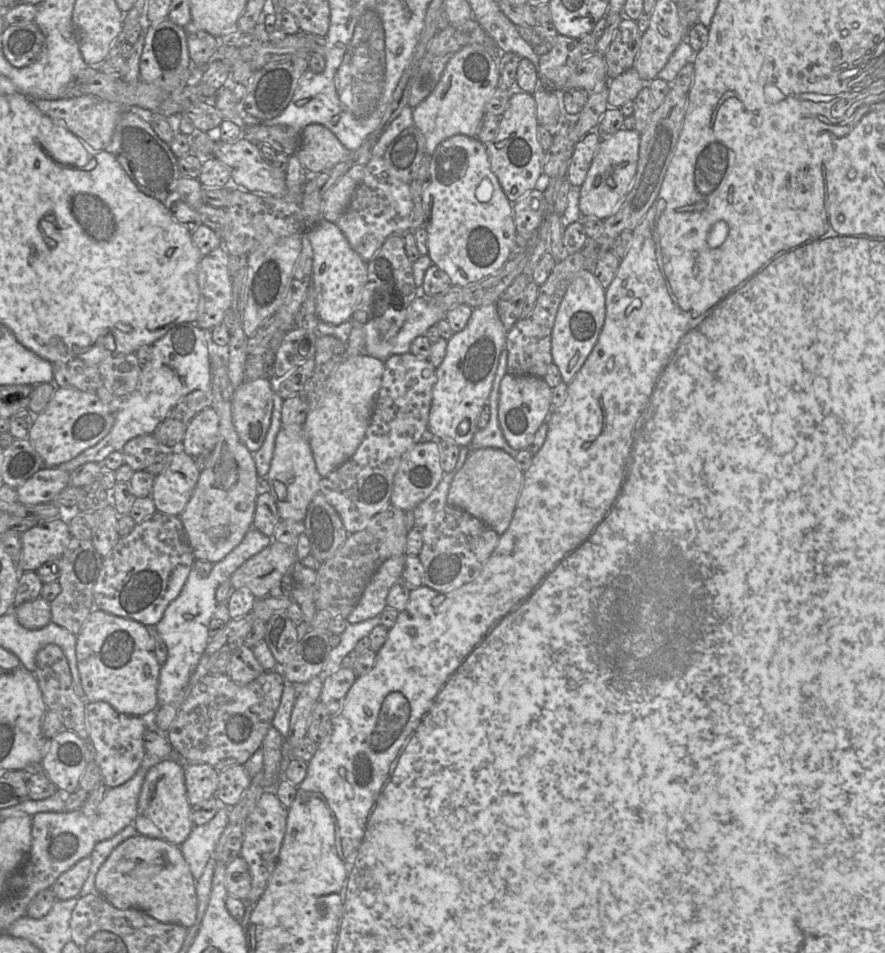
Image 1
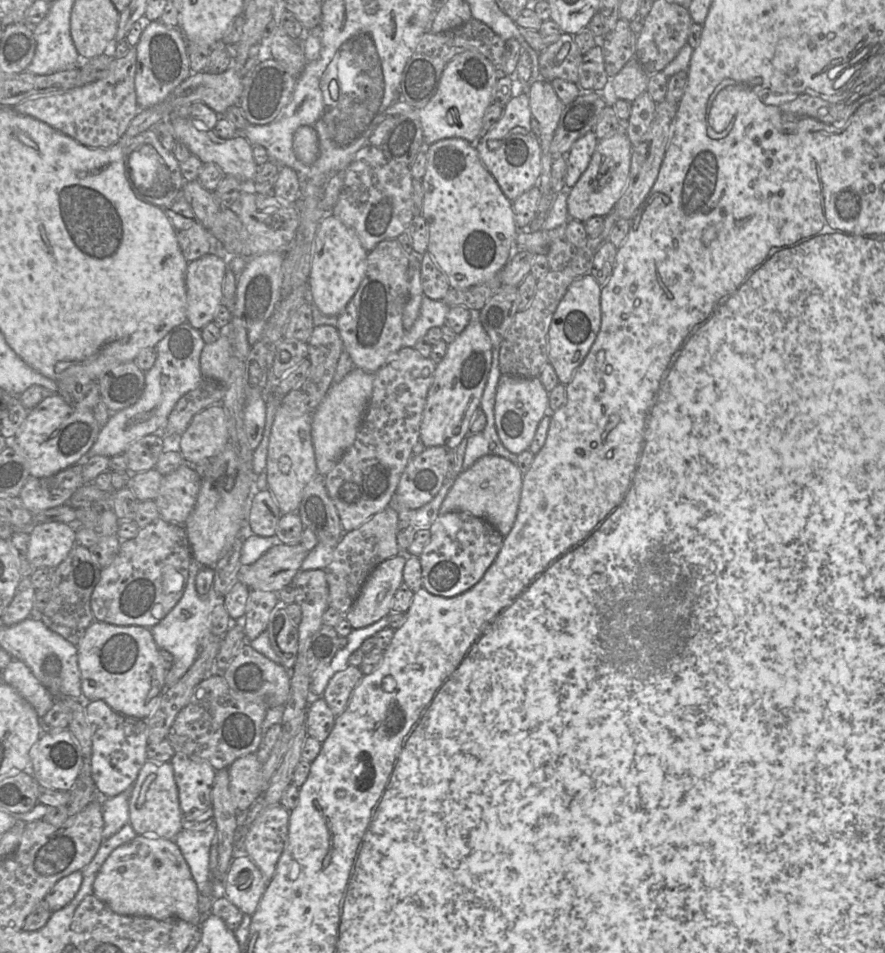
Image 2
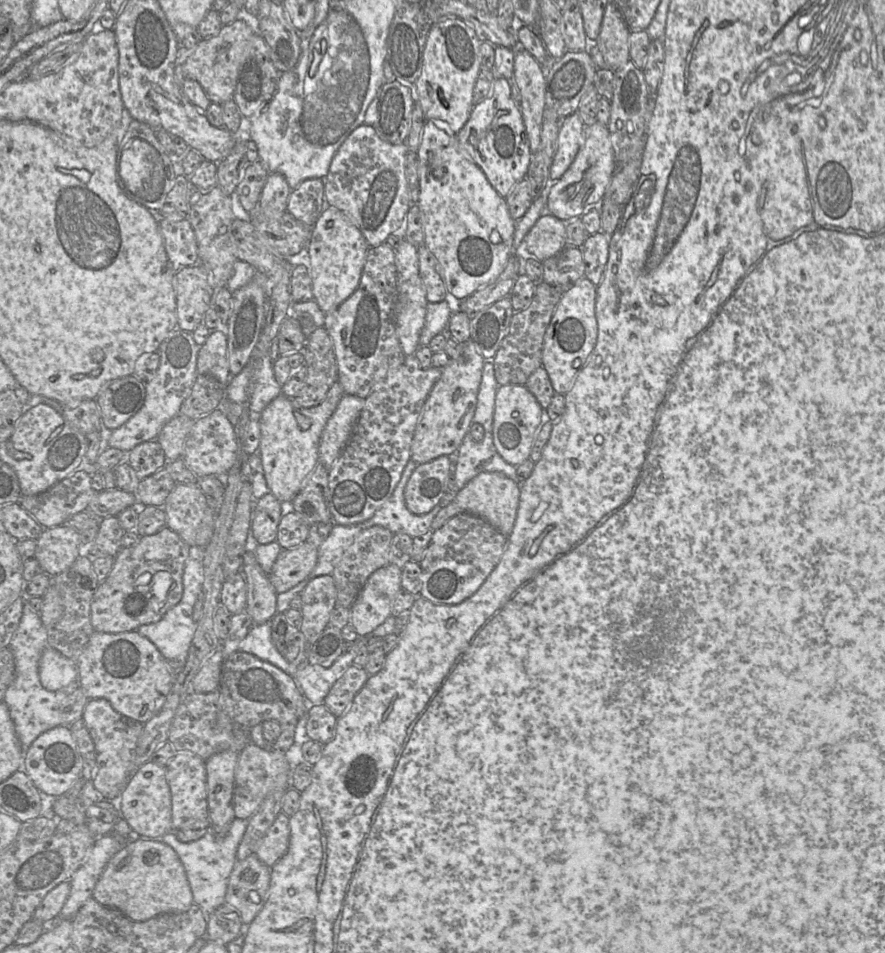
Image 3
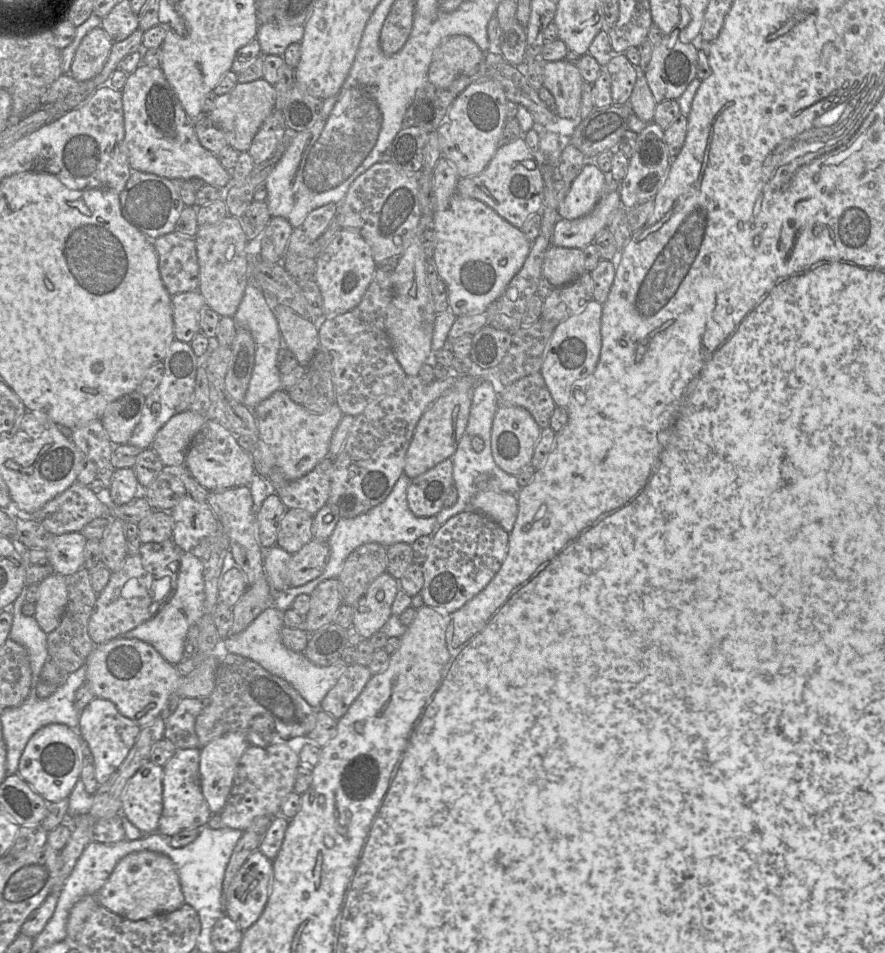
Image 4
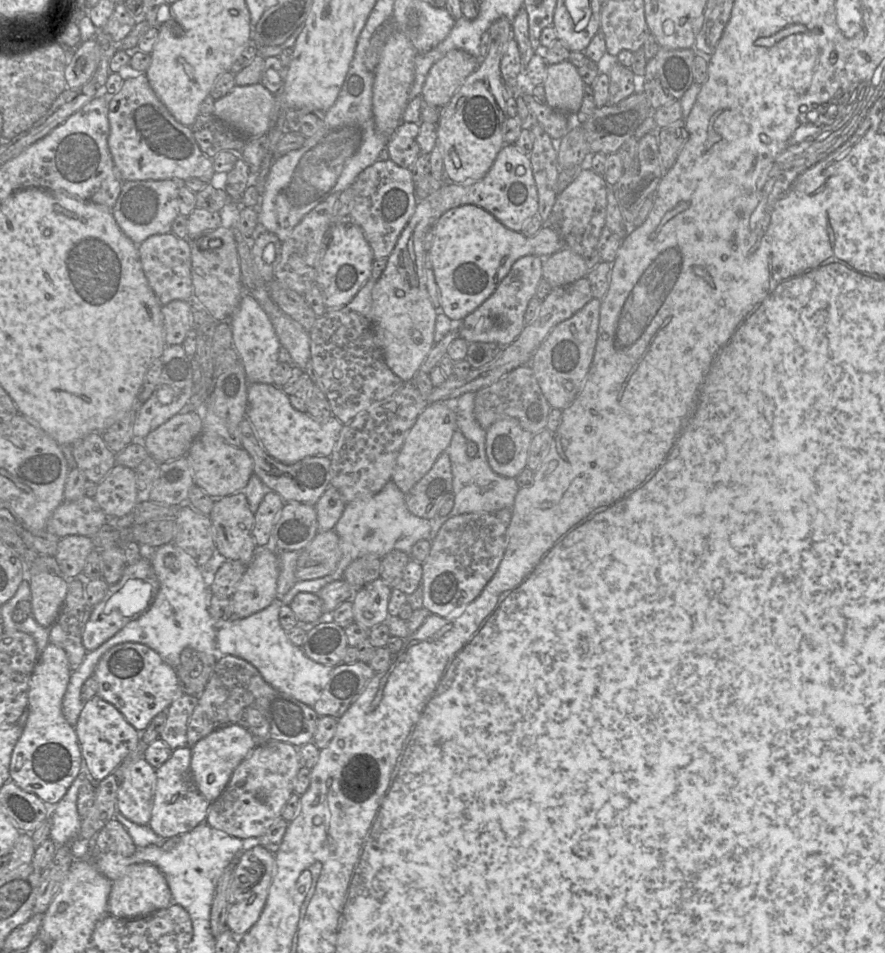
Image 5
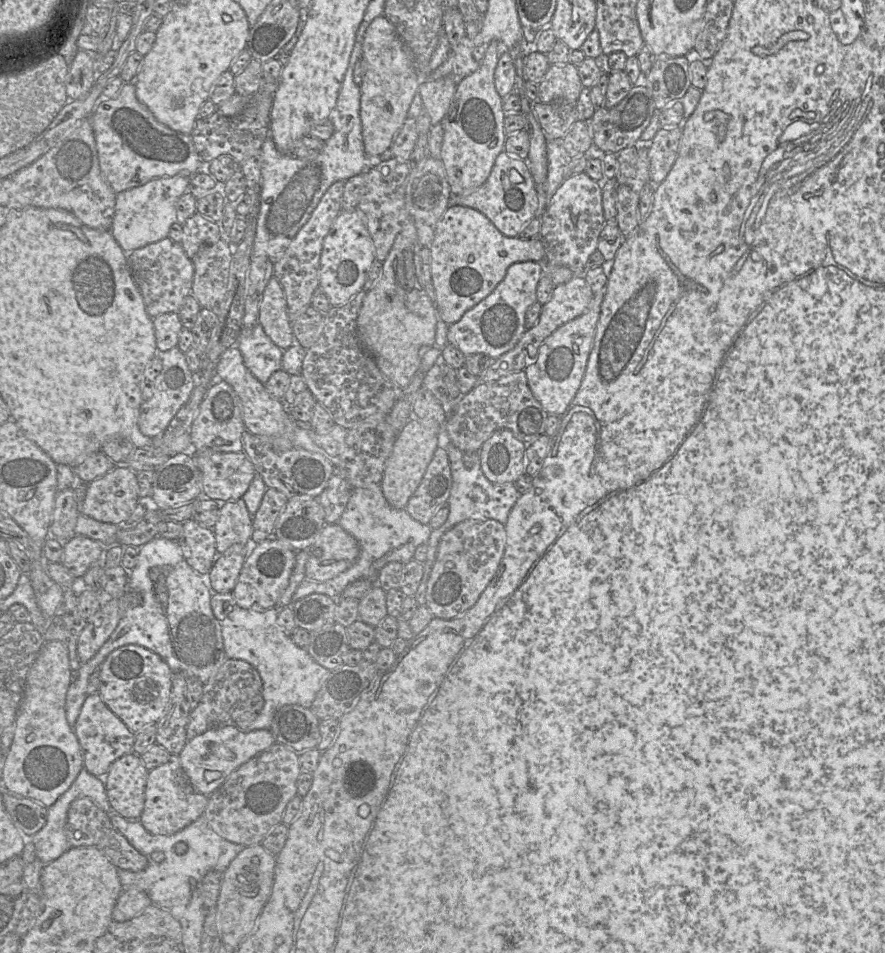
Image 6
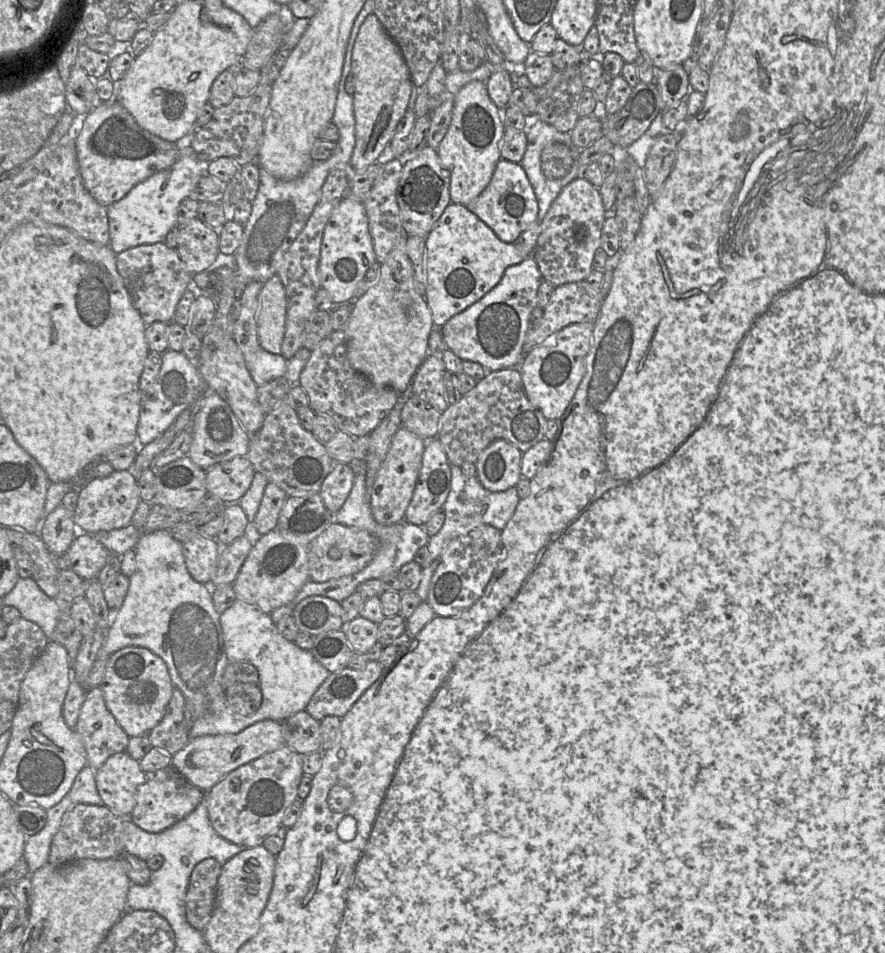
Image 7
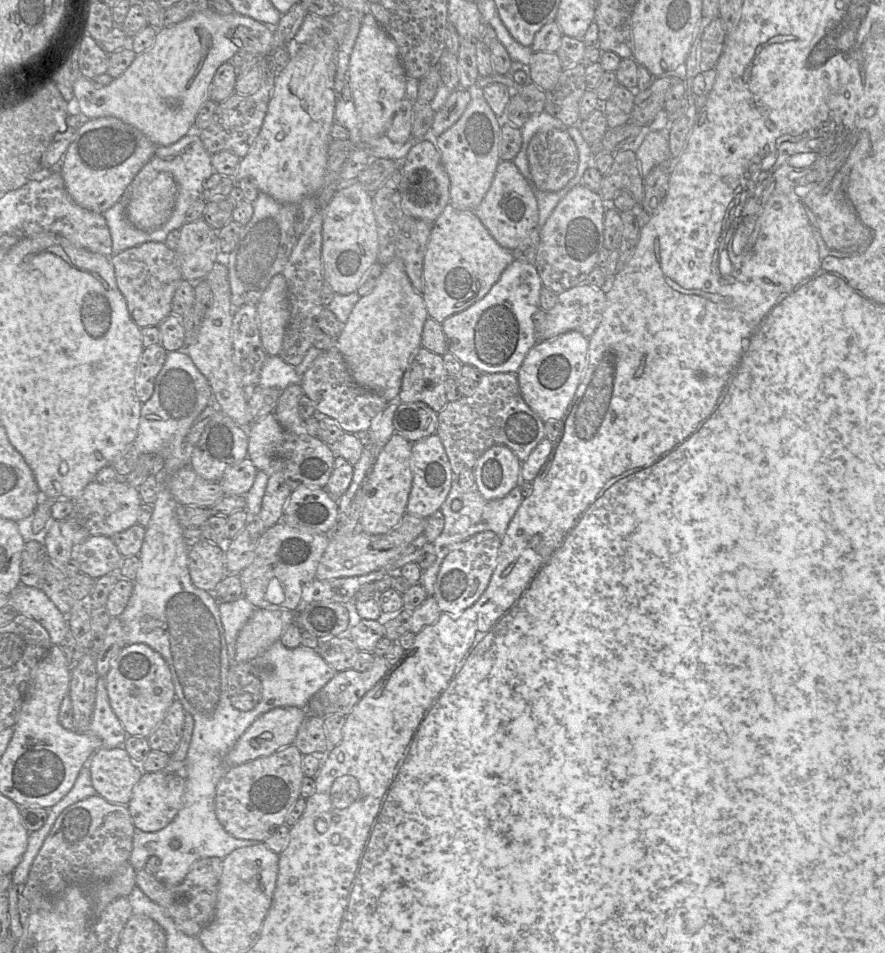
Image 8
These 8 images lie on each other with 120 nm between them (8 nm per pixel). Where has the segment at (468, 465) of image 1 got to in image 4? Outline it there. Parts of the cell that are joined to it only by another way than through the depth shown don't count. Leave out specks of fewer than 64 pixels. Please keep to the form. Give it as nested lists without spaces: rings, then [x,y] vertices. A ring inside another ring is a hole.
[[[480,491],[471,499],[471,509],[490,517],[510,534],[518,515],[517,495],[503,491]]]

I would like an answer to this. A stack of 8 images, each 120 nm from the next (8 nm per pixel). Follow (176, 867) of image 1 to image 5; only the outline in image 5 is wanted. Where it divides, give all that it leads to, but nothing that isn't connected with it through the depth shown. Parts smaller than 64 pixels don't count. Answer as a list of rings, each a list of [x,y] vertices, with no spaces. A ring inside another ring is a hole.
[[[149,863],[134,864],[126,869],[121,878],[112,882],[108,898],[108,914],[123,919],[141,918],[172,903],[172,894],[162,872]]]

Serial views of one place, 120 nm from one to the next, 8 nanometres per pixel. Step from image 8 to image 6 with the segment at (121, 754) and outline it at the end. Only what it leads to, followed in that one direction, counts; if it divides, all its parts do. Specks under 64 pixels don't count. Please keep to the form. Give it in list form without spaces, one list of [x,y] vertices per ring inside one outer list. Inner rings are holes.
[[[133,752],[111,765],[103,780],[115,813],[126,819],[139,820],[144,809],[148,773],[140,756]]]

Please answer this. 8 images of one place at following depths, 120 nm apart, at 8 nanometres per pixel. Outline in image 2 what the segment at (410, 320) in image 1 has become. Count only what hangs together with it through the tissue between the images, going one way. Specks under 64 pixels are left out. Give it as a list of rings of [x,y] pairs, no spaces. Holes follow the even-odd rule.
[[[424,295],[417,320],[408,331],[404,331],[402,346],[414,347],[419,340],[425,339],[430,328],[440,328],[447,323],[446,316],[450,308],[444,301],[433,300]]]

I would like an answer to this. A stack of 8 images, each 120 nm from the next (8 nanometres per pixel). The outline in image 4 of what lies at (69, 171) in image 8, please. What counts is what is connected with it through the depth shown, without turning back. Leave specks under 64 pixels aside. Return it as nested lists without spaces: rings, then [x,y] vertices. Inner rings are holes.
[[[140,64],[128,74],[122,93],[125,138],[129,164],[132,170],[155,174],[170,180],[199,178],[206,185],[222,190],[232,183],[231,172],[226,170],[216,155],[205,149],[199,142],[194,125],[188,119],[176,93],[165,78],[160,67],[152,68]]]

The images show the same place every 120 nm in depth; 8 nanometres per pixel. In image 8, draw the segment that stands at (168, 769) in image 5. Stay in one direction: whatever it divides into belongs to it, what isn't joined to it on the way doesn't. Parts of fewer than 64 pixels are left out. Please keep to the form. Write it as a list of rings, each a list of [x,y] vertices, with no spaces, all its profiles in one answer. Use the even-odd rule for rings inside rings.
[[[168,770],[144,773],[134,786],[127,805],[135,829],[157,832],[167,826],[183,806],[185,793],[186,779],[182,773]]]

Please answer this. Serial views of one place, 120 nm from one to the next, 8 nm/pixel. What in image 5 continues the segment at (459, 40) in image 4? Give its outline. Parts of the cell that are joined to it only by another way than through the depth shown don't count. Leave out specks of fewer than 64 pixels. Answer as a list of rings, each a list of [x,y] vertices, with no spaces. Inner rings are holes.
[[[450,50],[431,67],[421,91],[422,98],[430,106],[445,108],[478,65],[478,60],[468,52]]]

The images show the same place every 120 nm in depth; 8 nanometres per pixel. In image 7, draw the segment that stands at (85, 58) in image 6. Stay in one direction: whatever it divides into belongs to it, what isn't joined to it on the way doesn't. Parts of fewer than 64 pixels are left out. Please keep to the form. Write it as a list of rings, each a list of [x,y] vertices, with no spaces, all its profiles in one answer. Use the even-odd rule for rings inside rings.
[[[77,64],[72,68],[65,86],[68,110],[75,115],[86,115],[103,103],[96,93],[95,80]]]

